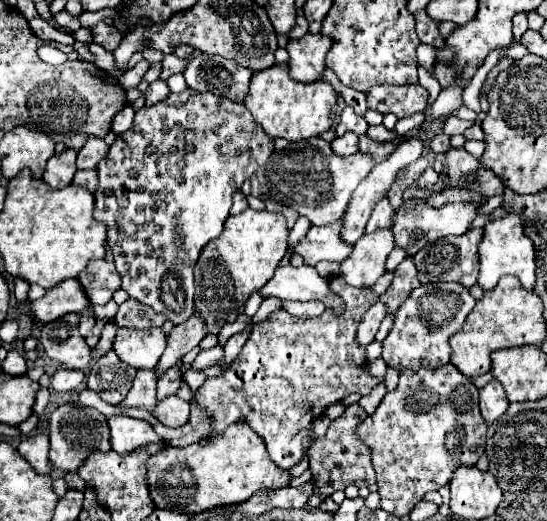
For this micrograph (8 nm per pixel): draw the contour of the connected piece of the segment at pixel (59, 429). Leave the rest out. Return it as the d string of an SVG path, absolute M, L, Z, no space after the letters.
M63 404L59 406L51 418L49 418L49 440L51 440L51 450L49 450L49 460L55 468L63 472L77 472L77 468L83 464L85 456L91 452L109 452L109 426L107 418L99 414L95 408L83 406L83 404Z

